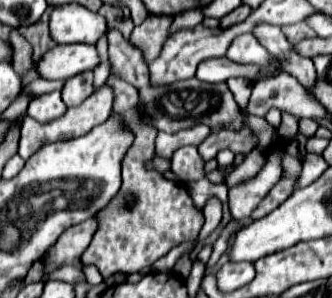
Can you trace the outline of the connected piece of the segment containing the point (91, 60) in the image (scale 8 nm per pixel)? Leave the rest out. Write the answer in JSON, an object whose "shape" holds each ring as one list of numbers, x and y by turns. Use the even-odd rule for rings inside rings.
{"shape":[[55,45,37,63,37,73,43,79,69,79,99,63,95,45]]}

